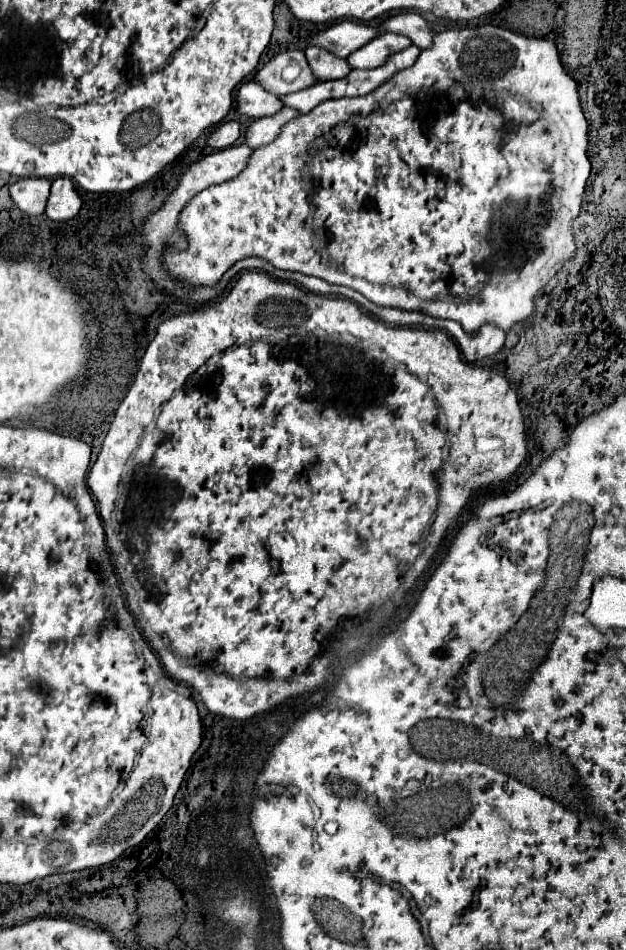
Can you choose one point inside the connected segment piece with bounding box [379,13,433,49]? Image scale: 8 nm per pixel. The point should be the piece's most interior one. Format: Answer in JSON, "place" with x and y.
{"place":[411,25]}

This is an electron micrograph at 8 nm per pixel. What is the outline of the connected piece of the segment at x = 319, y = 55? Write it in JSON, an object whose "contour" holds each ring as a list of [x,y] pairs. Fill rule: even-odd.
{"contour":[[[307,47],[305,55],[307,55],[307,61],[309,61],[309,67],[313,69],[313,73],[319,81],[343,79],[351,73],[351,65],[345,59],[337,57],[335,53],[327,51],[327,49]]]}

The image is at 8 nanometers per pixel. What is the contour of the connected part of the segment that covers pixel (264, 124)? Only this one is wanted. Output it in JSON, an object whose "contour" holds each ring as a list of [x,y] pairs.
{"contour":[[[285,107],[283,113],[277,113],[275,117],[261,117],[257,119],[249,129],[247,129],[247,135],[245,135],[245,143],[251,147],[251,149],[257,149],[261,145],[269,145],[271,141],[275,141],[275,137],[279,137],[283,125],[287,125],[289,121],[293,121],[295,117],[299,117],[301,113],[297,109],[291,109],[291,107]]]}

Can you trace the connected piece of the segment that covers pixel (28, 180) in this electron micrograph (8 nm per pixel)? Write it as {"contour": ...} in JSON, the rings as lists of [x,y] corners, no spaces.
{"contour":[[[25,177],[9,187],[13,203],[27,215],[43,215],[49,197],[49,179]]]}

